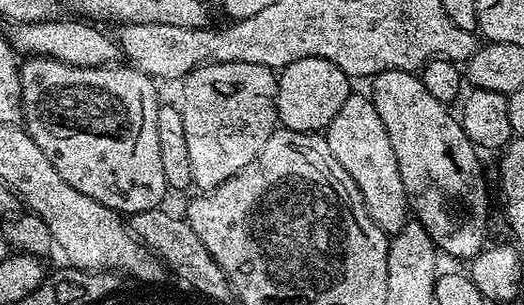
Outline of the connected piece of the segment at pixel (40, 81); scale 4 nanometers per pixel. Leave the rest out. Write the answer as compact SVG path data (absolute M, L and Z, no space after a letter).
M33 56L23 59L20 67L22 87L22 120L24 127L44 150L48 162L80 194L96 198L104 206L119 214L133 214L152 210L168 195L164 169L160 162L160 141L156 134L156 114L160 107L155 81L138 68L114 62L109 66L82 68L65 64L52 57Z

